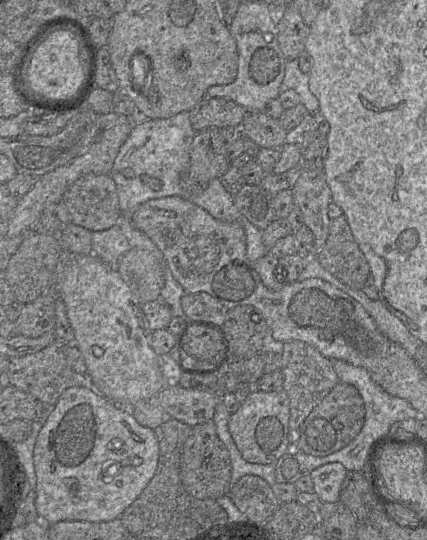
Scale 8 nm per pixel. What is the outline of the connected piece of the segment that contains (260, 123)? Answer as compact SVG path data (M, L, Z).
M263 112L247 114L241 125L241 133L260 148L281 148L286 144L287 131L274 119Z

